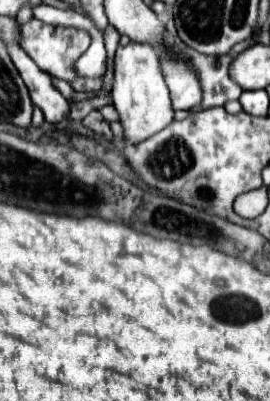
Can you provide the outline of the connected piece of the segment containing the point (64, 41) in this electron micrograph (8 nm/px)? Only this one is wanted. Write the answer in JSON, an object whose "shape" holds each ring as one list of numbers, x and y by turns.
{"shape":[[32,20,28,24,18,24,20,34,22,34,22,48,24,52,50,76,62,78,66,82,72,82,78,78,78,72,74,70,74,62,86,52,90,46,90,36,84,30,74,30,74,28,56,28,48,26,40,20]]}

